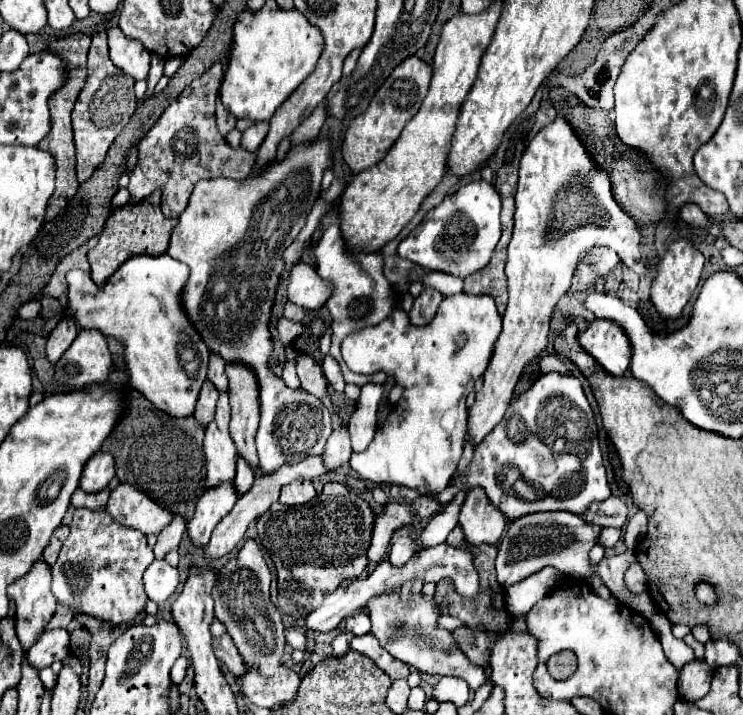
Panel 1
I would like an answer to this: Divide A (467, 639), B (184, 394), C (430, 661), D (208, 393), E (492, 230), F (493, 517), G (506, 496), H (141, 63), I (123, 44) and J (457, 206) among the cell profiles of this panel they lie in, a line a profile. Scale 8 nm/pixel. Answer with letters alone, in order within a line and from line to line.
A
B
C
D
E J
F
G
H I

